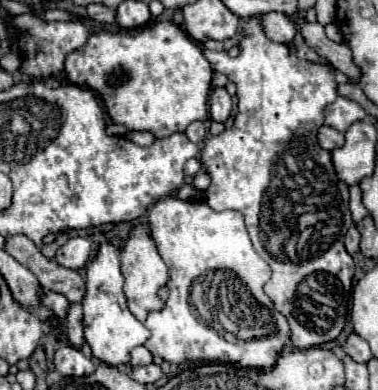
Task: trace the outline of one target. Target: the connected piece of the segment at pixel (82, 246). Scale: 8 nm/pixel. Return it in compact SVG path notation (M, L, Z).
M76 236L76 238L70 238L64 246L60 246L60 250L56 252L56 262L62 268L80 270L90 260L90 252L92 252L90 242L86 238Z

